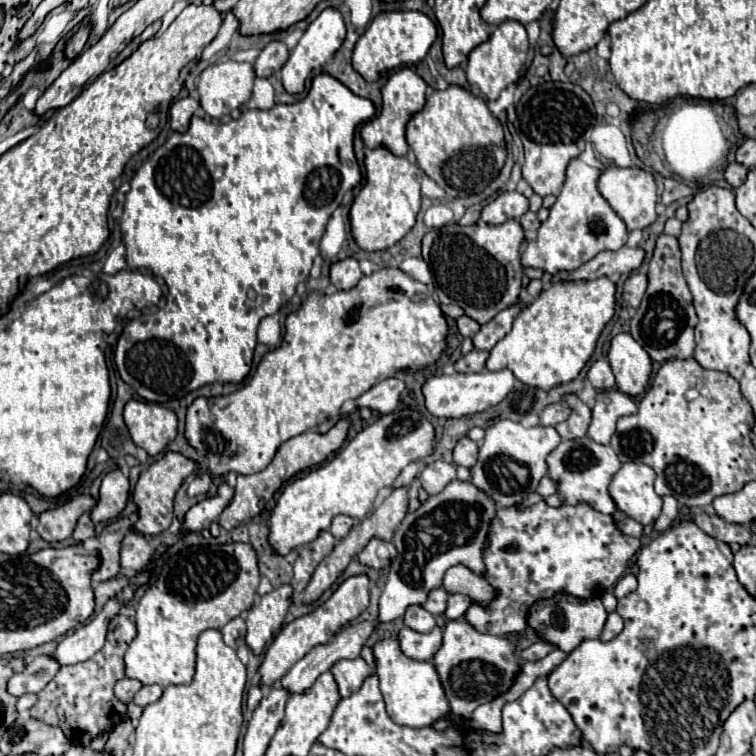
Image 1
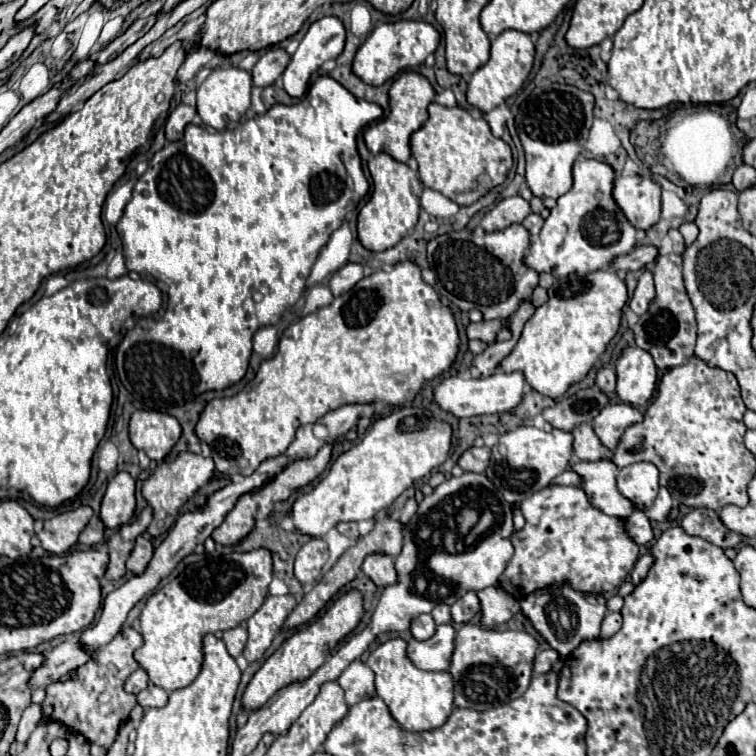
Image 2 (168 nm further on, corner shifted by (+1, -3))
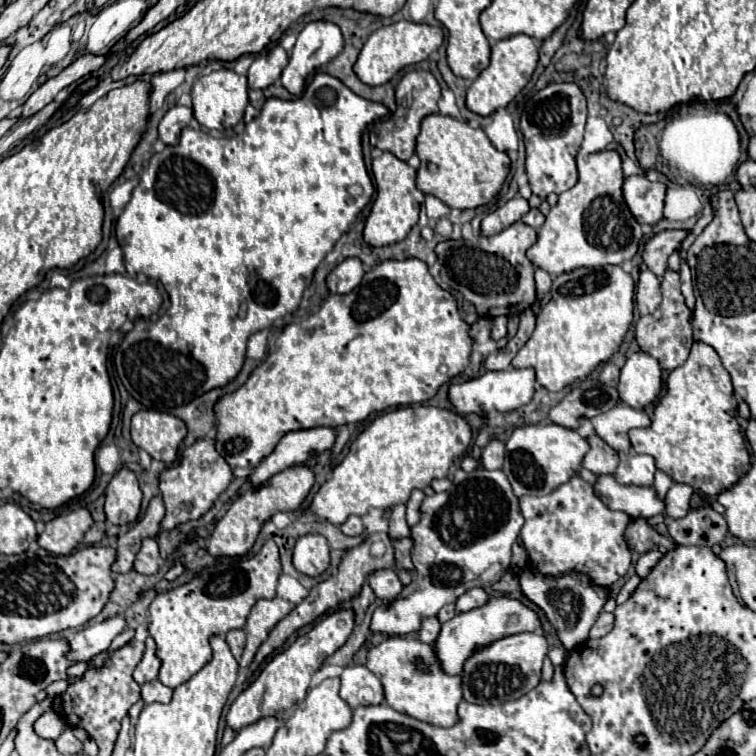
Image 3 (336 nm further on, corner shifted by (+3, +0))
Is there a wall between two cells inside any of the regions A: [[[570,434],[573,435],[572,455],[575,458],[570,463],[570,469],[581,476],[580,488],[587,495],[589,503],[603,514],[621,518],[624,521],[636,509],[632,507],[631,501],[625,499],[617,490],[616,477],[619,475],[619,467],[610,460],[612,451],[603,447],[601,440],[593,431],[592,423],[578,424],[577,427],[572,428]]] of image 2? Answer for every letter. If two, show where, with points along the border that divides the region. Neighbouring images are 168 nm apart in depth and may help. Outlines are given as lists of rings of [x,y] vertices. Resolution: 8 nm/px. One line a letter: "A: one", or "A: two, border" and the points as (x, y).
A: two, border (609, 459), (592, 460), (575, 460)

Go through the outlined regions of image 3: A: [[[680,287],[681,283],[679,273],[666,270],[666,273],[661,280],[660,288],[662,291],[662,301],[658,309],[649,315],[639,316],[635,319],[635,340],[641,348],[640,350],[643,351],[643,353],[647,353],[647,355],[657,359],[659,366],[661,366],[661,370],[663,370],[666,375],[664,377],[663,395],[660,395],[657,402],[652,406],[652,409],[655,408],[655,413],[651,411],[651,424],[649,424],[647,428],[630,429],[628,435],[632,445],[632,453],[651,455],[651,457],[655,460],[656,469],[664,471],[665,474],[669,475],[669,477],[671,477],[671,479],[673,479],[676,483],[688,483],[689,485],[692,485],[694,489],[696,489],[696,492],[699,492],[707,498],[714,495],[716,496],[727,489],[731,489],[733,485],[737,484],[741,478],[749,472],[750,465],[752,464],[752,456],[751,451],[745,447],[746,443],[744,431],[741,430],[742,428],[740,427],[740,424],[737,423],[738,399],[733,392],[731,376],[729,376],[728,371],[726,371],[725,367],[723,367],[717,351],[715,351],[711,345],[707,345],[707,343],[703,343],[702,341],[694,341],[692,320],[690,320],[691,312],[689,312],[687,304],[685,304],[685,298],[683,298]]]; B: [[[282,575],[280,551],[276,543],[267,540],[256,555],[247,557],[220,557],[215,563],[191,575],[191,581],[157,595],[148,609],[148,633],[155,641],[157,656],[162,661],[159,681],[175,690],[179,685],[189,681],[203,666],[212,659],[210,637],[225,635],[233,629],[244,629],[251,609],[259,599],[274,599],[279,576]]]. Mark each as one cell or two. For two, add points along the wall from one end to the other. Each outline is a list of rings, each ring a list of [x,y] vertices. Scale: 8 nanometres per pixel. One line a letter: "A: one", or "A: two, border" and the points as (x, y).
A: two, border (694, 341), (686, 359), (666, 373)
B: one

